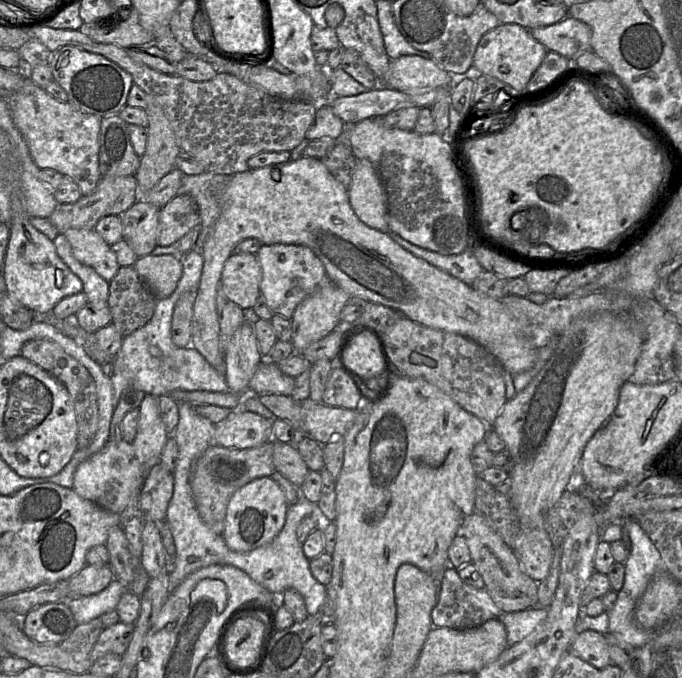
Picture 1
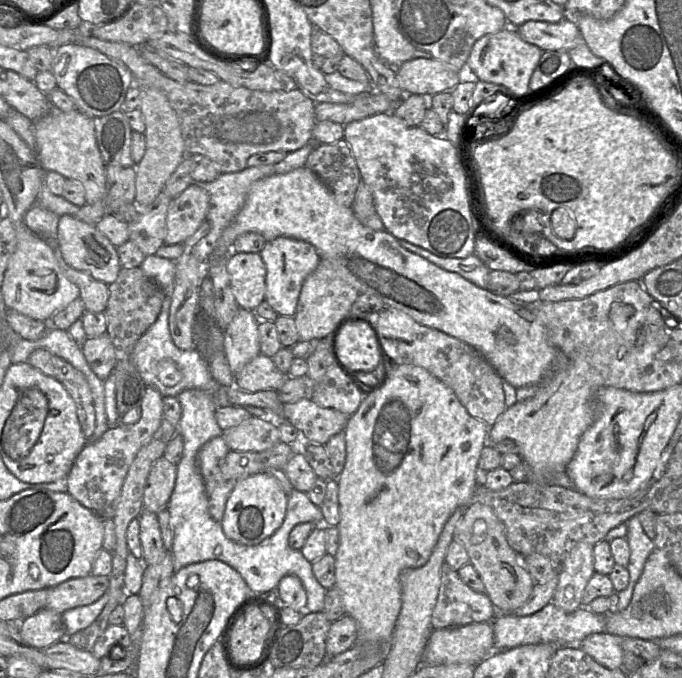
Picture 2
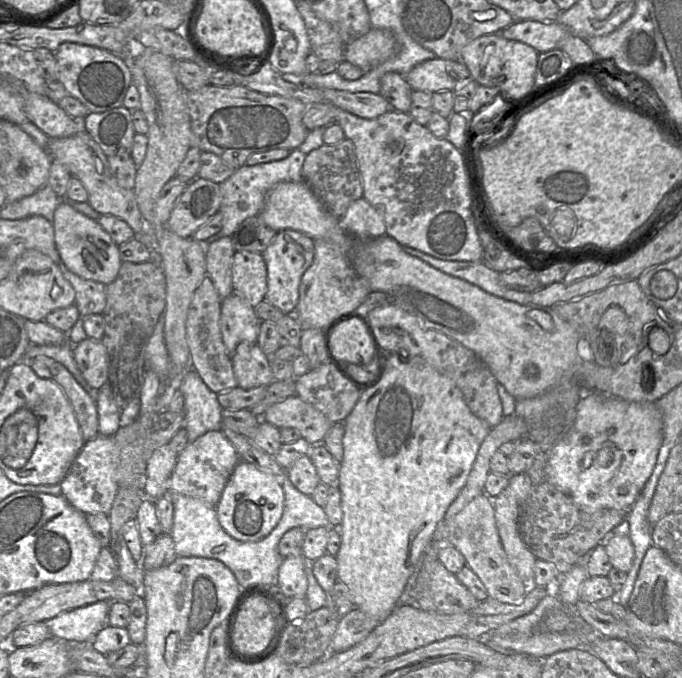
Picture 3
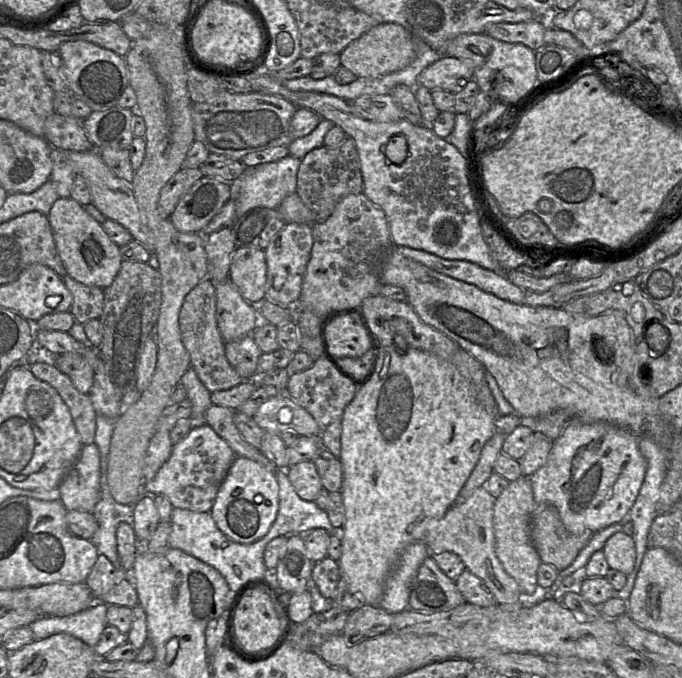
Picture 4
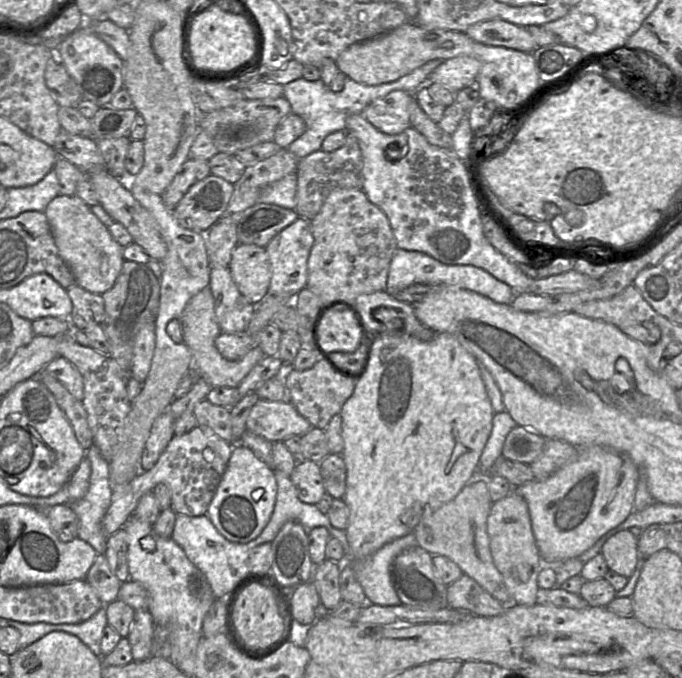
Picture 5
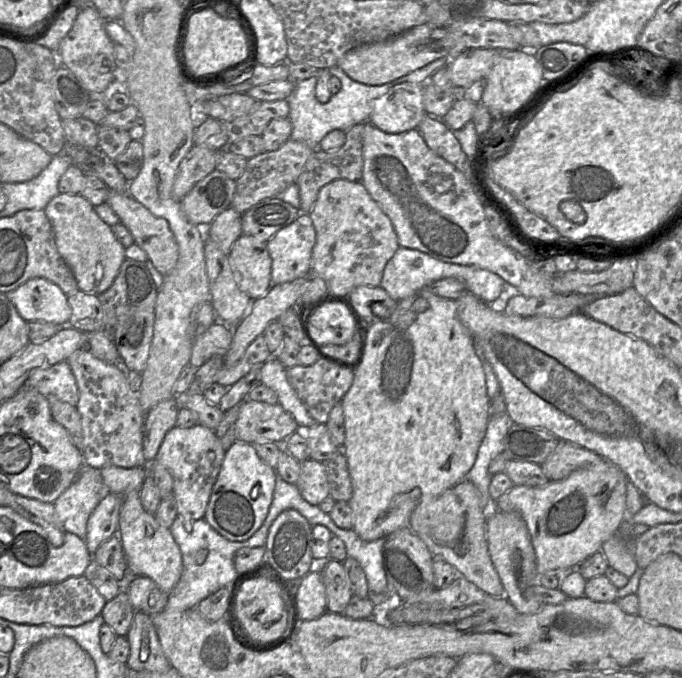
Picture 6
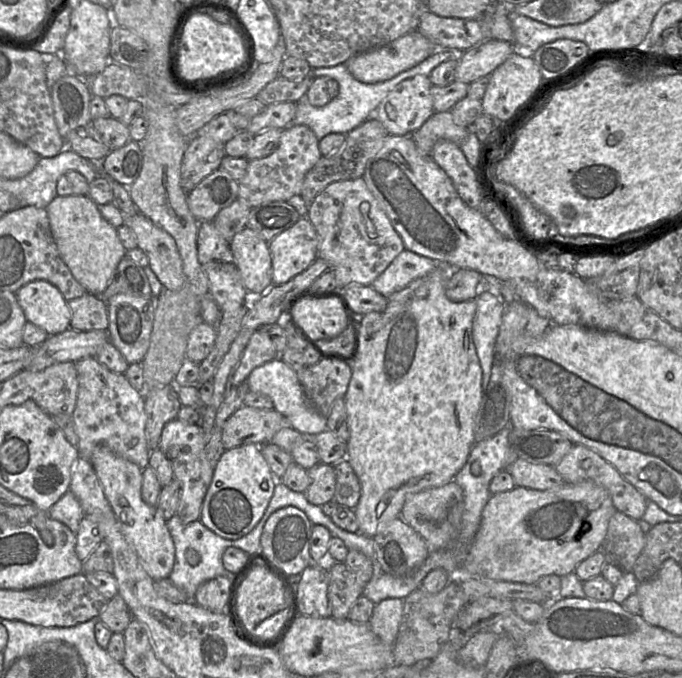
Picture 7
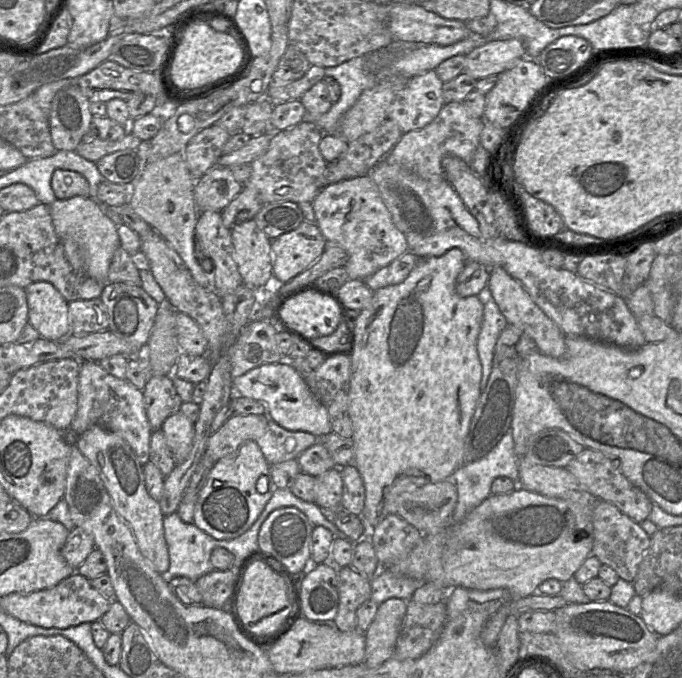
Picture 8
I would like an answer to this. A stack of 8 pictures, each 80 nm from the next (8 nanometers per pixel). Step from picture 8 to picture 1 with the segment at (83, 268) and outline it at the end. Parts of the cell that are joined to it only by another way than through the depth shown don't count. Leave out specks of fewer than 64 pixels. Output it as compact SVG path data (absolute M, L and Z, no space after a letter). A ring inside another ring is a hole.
M71 228L64 232L74 257L93 268L103 279L110 281L119 270L119 264L111 245L93 229Z

